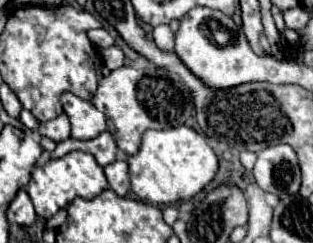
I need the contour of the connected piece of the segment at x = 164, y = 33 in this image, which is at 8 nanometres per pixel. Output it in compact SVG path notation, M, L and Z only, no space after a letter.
M165 24L155 26L153 28L153 40L163 52L171 52L173 50L173 34L171 34L169 26L165 26Z

